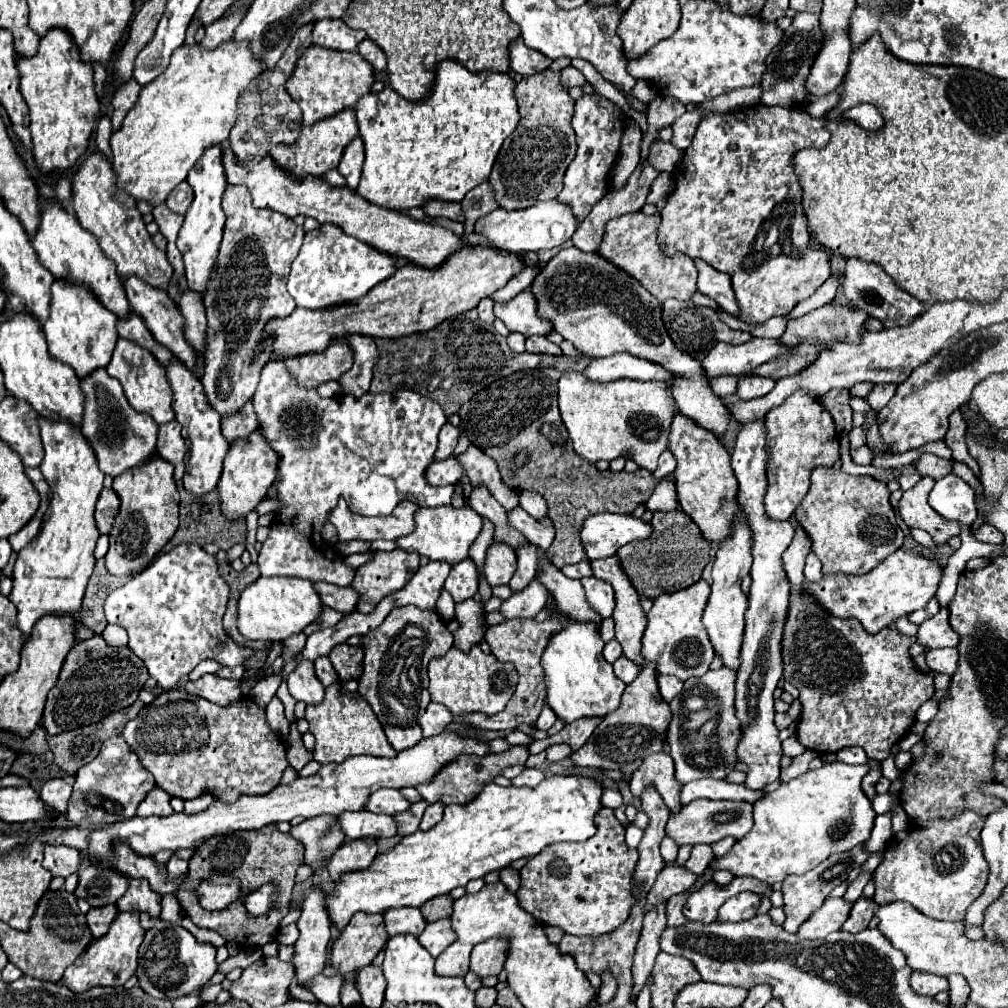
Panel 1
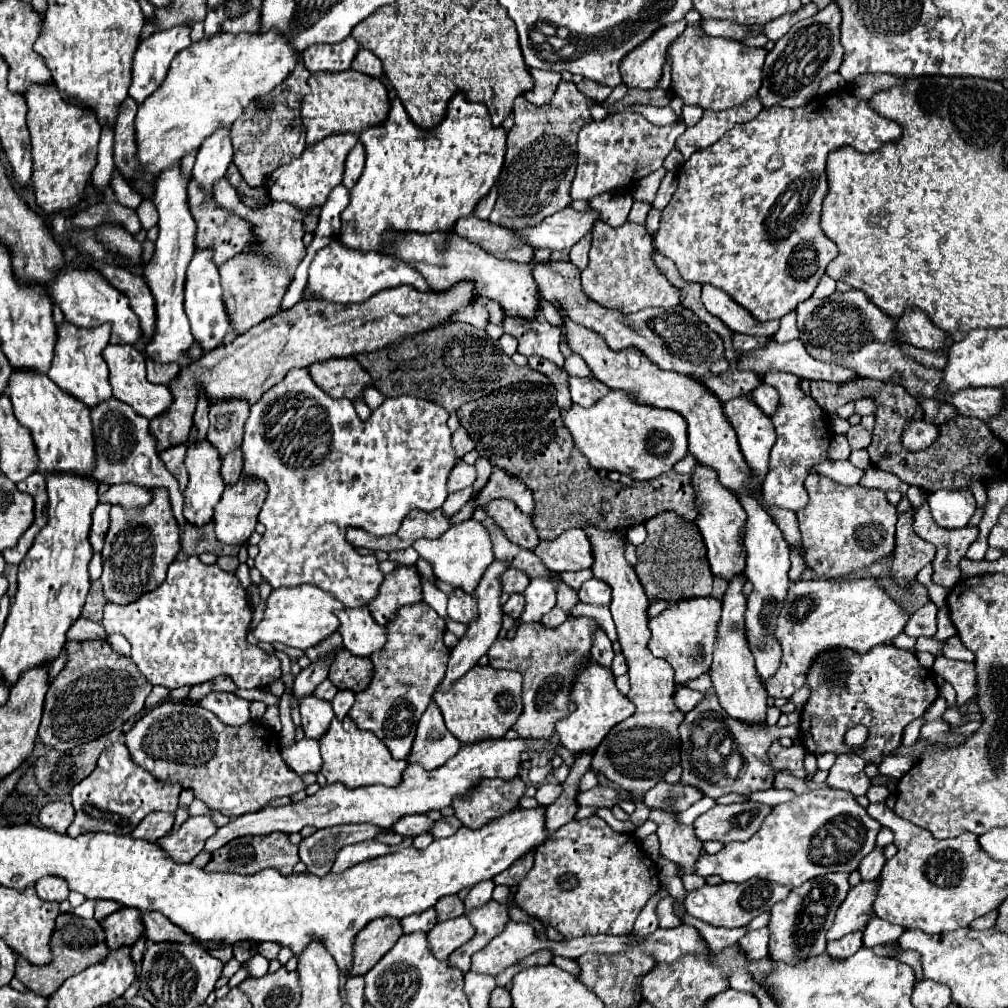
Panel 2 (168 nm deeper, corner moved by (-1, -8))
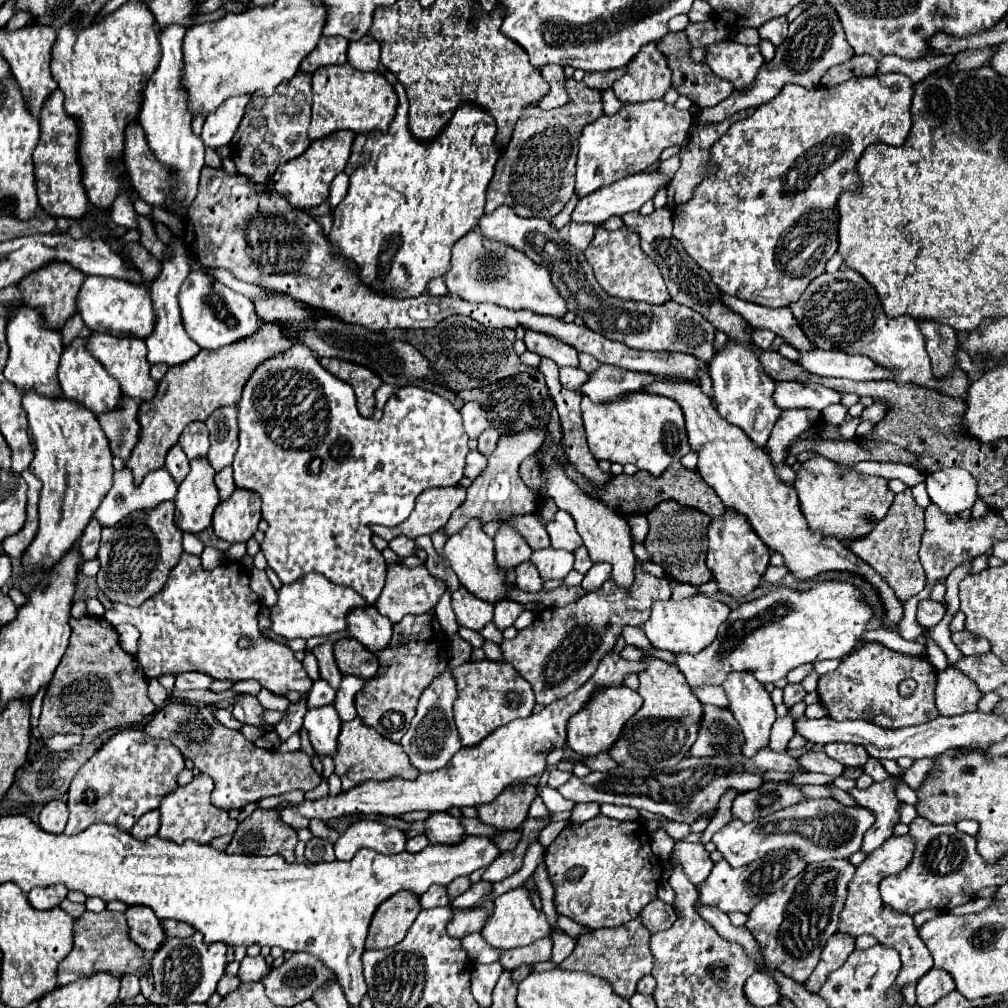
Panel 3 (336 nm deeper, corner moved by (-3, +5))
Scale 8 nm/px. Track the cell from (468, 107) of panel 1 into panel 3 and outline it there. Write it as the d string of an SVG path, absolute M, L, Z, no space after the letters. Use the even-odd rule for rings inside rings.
M398 81L393 87L398 96L396 117L388 131L368 133L362 151L364 161L350 175L348 195L336 207L328 239L336 241L340 249L360 265L360 279L364 285L404 299L424 293L426 283L432 277L442 277L450 269L452 245L474 229L484 215L486 189L494 177L494 167L500 155L494 141L494 117L476 103L462 103L442 133L432 141L416 141L408 126L409 103L404 86Z

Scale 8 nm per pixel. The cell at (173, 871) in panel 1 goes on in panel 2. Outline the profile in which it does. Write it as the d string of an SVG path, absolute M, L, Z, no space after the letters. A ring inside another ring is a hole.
M202 814L202 816L190 816L180 828L178 832L170 832L166 836L162 836L158 840L158 844L168 850L168 854L172 856L174 862L192 862L196 854L200 854L200 850L204 850L204 842L206 838L210 838L214 832L218 830L218 826L214 824L210 814Z

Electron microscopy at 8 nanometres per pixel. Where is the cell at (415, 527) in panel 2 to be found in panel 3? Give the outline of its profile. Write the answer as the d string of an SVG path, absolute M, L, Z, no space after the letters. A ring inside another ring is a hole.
M442 487L442 489L430 489L424 491L416 499L416 507L410 513L408 521L396 525L396 527L380 527L370 525L374 535L380 535L386 541L392 541L398 535L406 535L410 539L418 535L432 535L440 527L444 527L452 515L452 511L464 501L466 489L462 487Z

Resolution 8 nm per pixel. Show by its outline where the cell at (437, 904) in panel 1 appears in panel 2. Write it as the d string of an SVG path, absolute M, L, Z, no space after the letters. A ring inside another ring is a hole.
M446 896L446 898L442 898L442 902L438 902L434 908L438 912L438 920L440 922L464 914L464 902L458 896Z

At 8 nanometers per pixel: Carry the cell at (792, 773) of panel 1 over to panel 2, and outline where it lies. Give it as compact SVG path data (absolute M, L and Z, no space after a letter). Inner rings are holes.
M772 788L772 790L764 790L764 792L754 792L754 794L750 794L750 798L752 798L752 800L760 800L760 802L766 802L766 804L770 804L770 806L784 804L784 802L792 800L794 796L796 796L796 794L794 794L792 790L776 790L776 788Z

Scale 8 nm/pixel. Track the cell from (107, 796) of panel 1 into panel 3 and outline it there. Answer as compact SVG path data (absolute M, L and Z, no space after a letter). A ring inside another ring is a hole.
M140 729L116 733L74 775L68 789L70 817L64 833L76 835L92 823L114 823L130 831L144 813L156 809L168 793L178 789L176 779L184 767L182 753L168 741L152 741Z

